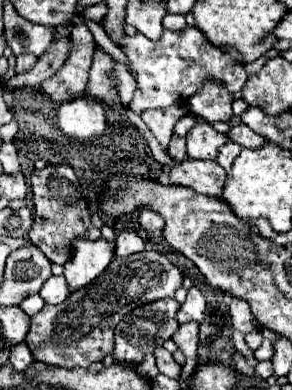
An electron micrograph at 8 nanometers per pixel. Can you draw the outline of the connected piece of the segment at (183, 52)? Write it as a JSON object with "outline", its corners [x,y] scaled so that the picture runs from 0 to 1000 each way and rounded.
{"outline":[[[637,64],[623,79],[575,74],[541,105],[514,105],[486,85],[466,85],[459,95],[418,100],[411,121],[438,141],[452,177],[473,187],[466,197],[473,223],[459,254],[445,259],[445,279],[473,295],[486,295],[500,279],[521,274],[582,274],[637,264],[651,244],[685,233],[692,218],[719,203],[760,213],[795,244],[808,244],[849,203],[836,167],[788,162],[767,131],[719,121],[719,105],[699,95],[699,85],[651,64]]]}

